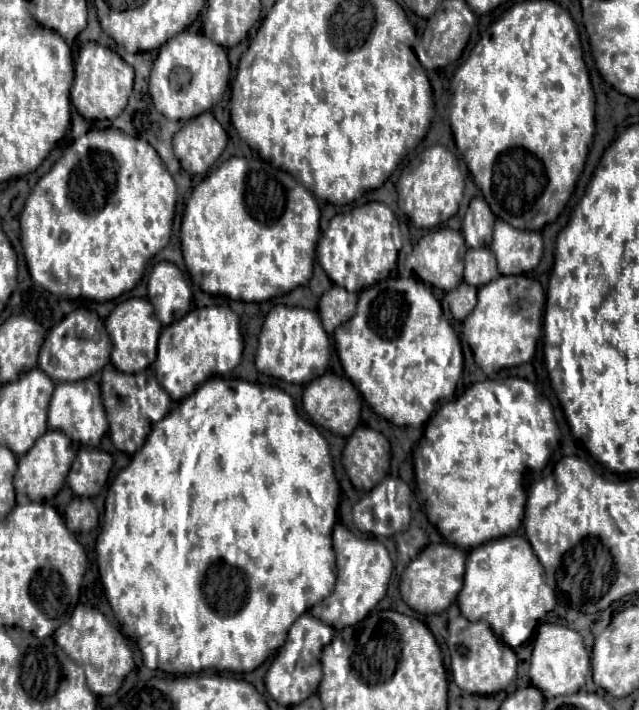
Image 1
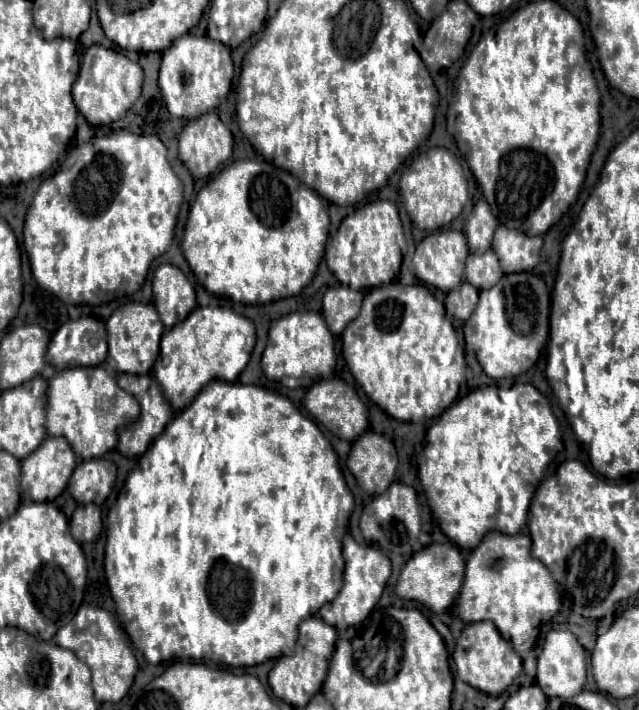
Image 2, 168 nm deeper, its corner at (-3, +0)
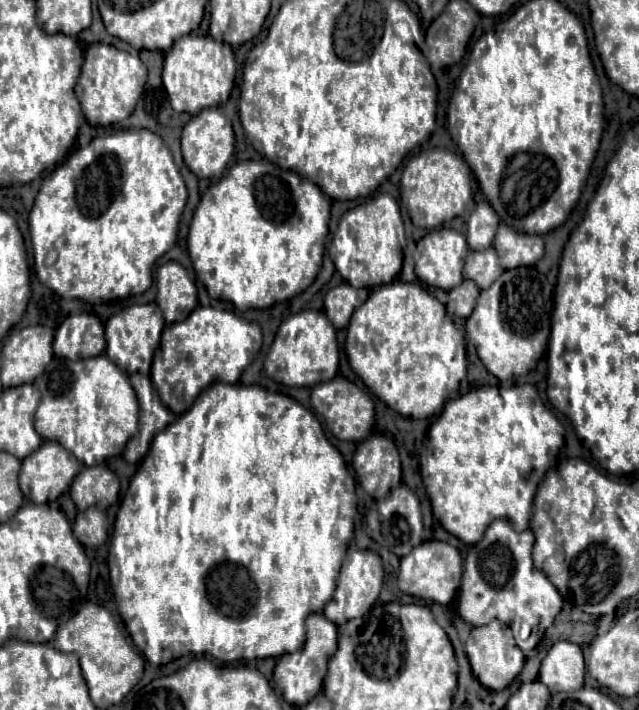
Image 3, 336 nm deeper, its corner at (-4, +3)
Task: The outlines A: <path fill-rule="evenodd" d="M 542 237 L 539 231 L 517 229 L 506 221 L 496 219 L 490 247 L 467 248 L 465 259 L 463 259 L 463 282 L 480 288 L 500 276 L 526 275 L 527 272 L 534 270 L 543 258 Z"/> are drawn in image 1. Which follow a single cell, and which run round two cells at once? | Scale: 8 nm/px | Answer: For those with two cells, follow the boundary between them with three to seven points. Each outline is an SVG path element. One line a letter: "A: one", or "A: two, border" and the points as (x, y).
A: two, border (489, 247), (497, 270), (501, 275)

